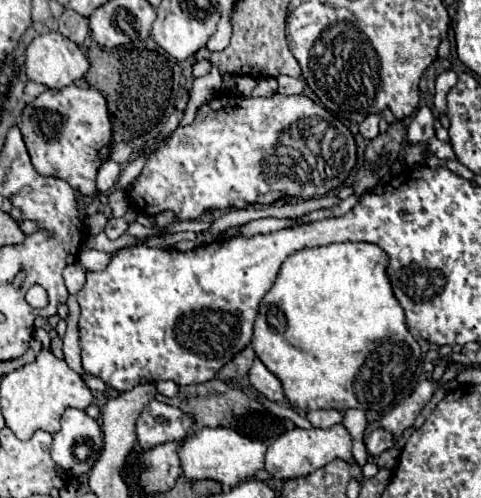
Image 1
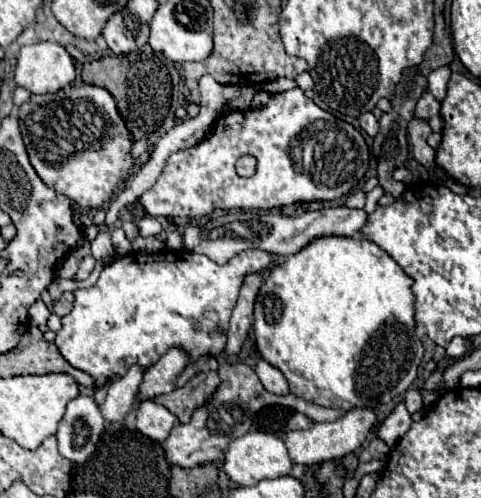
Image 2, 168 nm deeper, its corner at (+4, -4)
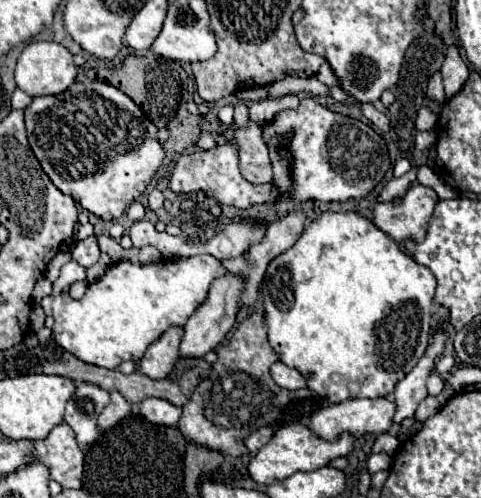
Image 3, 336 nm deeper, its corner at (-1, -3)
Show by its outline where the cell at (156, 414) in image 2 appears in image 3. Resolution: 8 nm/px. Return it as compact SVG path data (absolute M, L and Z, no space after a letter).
M148 397L140 403L140 413L156 425L178 425L178 419L182 415L182 409L172 405L166 399L158 399L158 397Z

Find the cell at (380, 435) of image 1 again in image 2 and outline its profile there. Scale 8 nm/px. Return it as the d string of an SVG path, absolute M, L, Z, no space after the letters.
M401 402L401 404L395 406L395 410L393 410L393 412L385 418L385 422L379 426L377 438L383 440L389 448L393 448L393 446L397 444L397 440L409 430L411 422L413 422L413 420L411 420L411 414L407 412L405 404Z

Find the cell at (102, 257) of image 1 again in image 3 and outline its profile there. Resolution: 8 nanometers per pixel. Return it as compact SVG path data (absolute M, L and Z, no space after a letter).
M68 261L62 269L60 269L60 277L53 283L52 296L62 293L64 287L70 287L76 281L86 279L86 269L82 265L78 265L76 261Z

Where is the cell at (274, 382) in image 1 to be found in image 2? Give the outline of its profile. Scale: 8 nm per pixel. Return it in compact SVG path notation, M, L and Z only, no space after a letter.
M261 358L257 360L255 372L257 372L257 376L259 376L259 380L261 380L261 384L263 384L263 388L267 392L277 394L277 396L289 394L289 386L287 386L285 376L277 368L273 368L271 364L267 364L265 360L261 360Z

